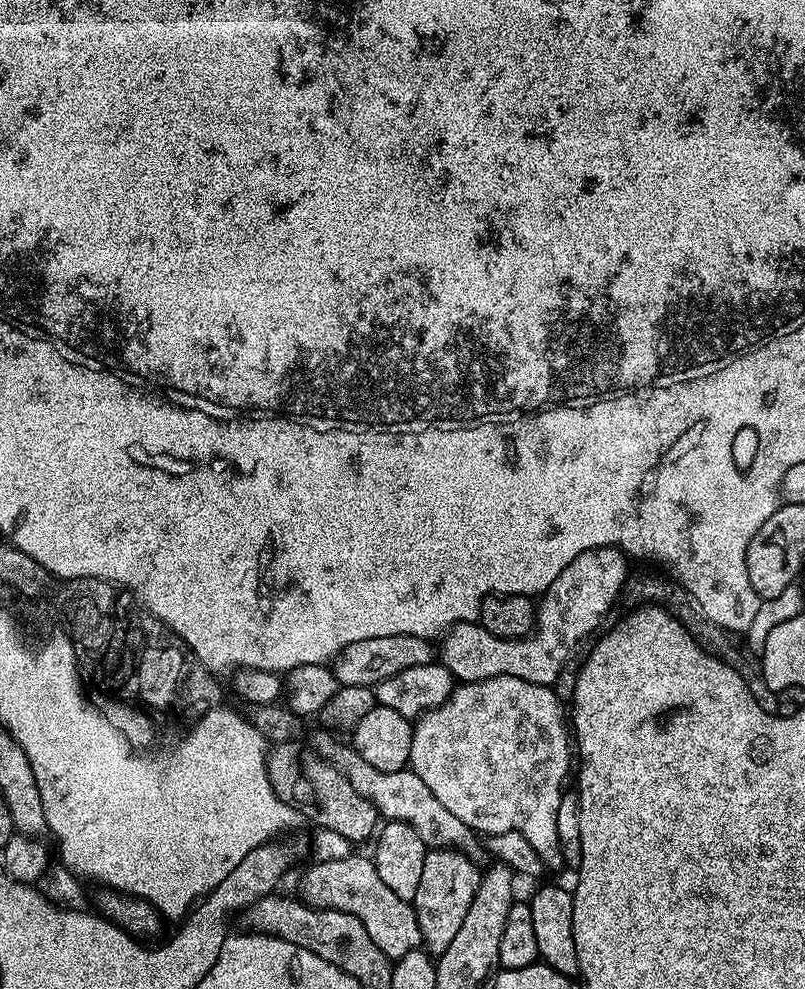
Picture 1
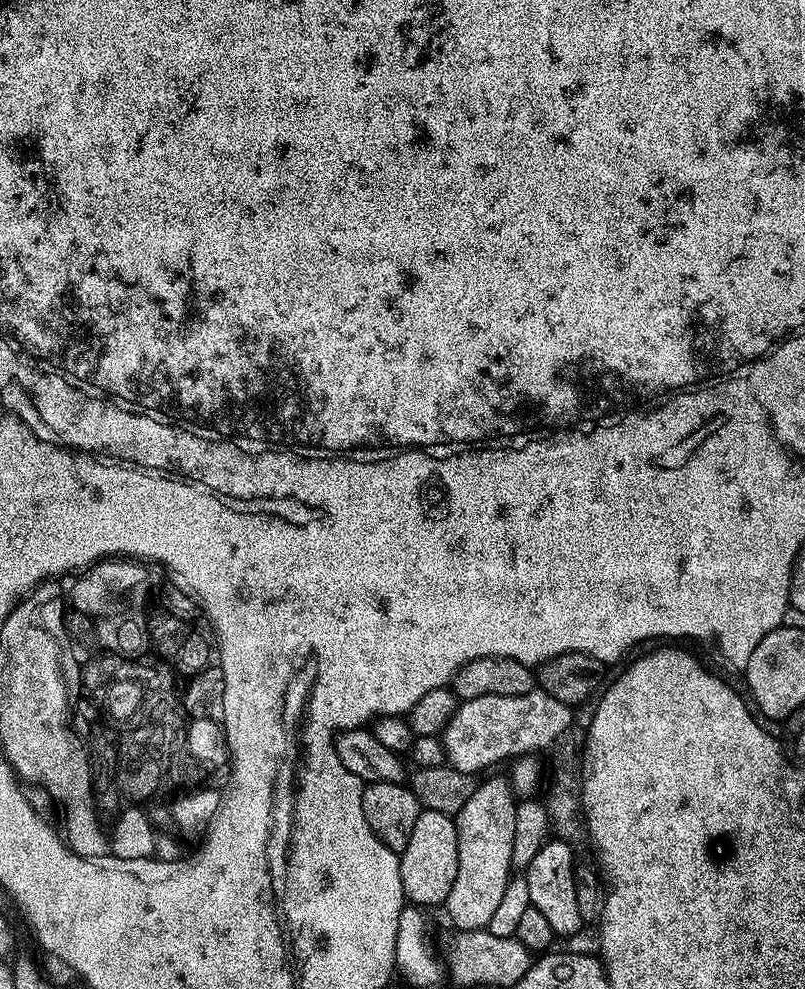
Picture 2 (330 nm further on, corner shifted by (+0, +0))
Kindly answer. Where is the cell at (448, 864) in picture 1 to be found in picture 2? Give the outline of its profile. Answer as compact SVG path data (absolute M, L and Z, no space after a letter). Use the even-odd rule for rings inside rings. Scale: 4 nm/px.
M492 776L489 780L480 780L477 783L474 794L470 794L466 806L454 819L456 833L458 834L458 876L454 878L454 886L450 886L450 894L446 901L448 916L452 919L453 929L462 932L479 932L487 929L497 907L501 905L502 896L510 881L513 871L512 854L514 848L514 814L518 800L514 795L507 779L500 776Z

